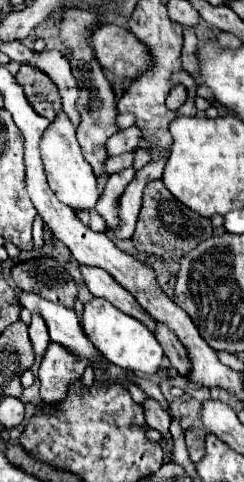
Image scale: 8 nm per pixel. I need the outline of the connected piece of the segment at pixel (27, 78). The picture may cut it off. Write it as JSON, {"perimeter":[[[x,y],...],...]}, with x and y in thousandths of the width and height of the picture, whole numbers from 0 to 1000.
{"perimeter":[[[82,137],[74,154],[66,154],[66,170],[90,178],[98,199],[115,207],[115,216],[180,245],[221,249],[230,232],[254,224],[246,212],[246,195],[238,183],[221,178],[213,166],[197,166],[197,158],[131,137]]]}

